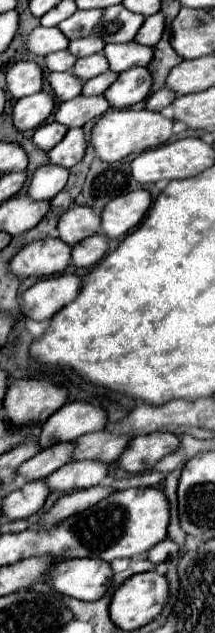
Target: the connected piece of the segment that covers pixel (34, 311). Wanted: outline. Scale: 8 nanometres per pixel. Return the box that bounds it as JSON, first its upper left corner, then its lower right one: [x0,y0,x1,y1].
[21,275,83,321]

